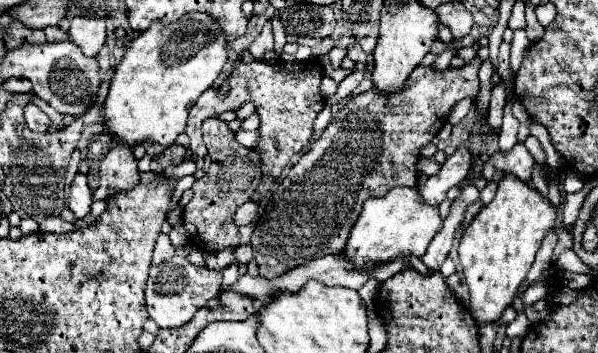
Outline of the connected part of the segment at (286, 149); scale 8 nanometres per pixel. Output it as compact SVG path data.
M265 61L239 63L227 79L229 81L227 95L221 97L217 87L211 87L197 99L191 111L197 113L197 121L203 121L205 117L219 115L221 109L223 111L239 109L247 99L251 99L261 117L261 127L259 127L261 141L257 149L263 159L263 173L271 177L279 177L281 171L291 161L291 157L295 153L301 153L311 139L313 121L317 113L323 109L323 99L319 95L321 77L323 71L319 69L317 61L303 61L303 63L289 63L289 65L277 63L275 67L269 67Z

